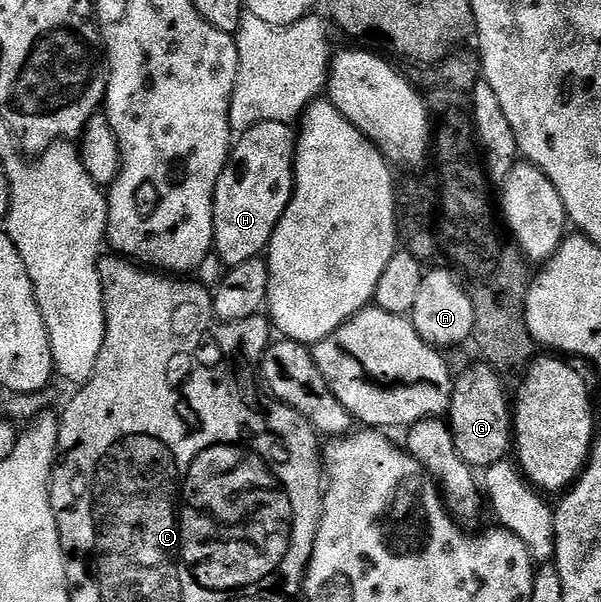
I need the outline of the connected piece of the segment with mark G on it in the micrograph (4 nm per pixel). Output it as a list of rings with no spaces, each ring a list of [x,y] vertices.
[[[479,364],[466,371],[459,379],[455,379],[450,397],[450,411],[448,423],[456,442],[457,453],[465,460],[466,464],[476,470],[490,468],[496,462],[507,457],[508,448],[512,446],[512,414],[510,404],[502,390],[503,383],[494,370],[486,364]]]

